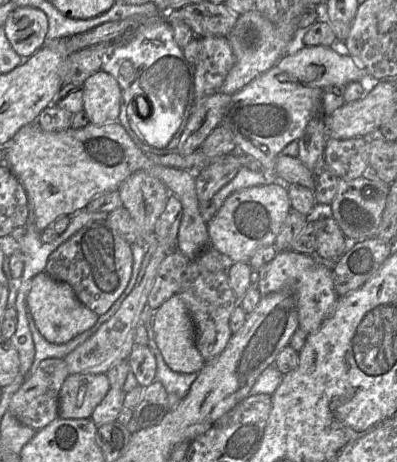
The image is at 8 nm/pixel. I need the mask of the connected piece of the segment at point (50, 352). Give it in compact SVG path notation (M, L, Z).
M28 309L28 322L32 333L32 338L35 346L35 358L30 370L25 375L25 380L28 379L37 369L40 362L48 358L61 358L64 359L71 351L73 351L77 346L86 341L89 337L93 335L94 332L98 330L101 325L94 325L85 332L77 335L70 341L63 344L55 344L47 341L40 331L37 329L31 313Z

